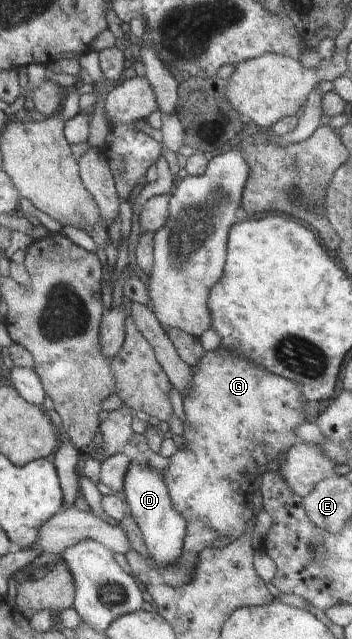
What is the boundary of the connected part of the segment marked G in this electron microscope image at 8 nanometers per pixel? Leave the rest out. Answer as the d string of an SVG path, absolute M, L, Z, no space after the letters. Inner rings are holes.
M221 347L205 352L203 358L191 367L191 386L182 396L183 446L169 458L169 466L163 469L171 499L183 519L201 518L224 538L237 539L247 530L248 525L251 527L255 514L261 509L251 502L253 492L257 492L253 486L257 470L267 462L277 461L279 454L284 454L297 444L294 429L305 423L303 406L306 403L295 382L275 376L247 362L245 358L231 356Z

